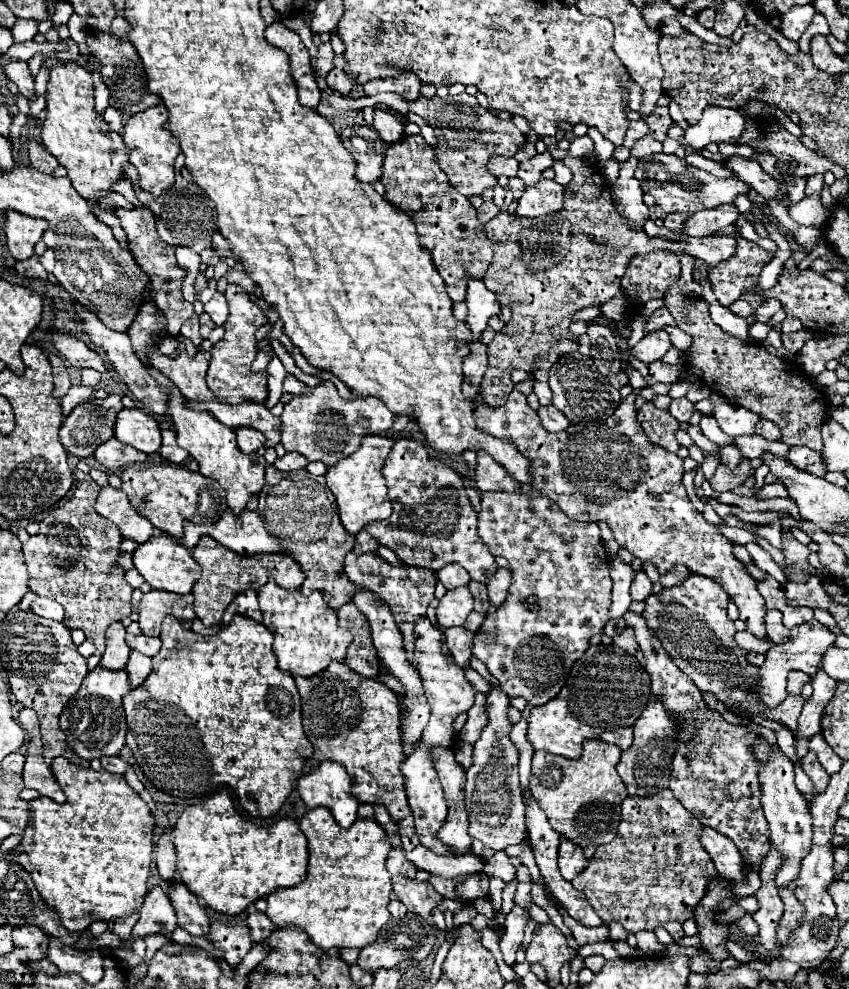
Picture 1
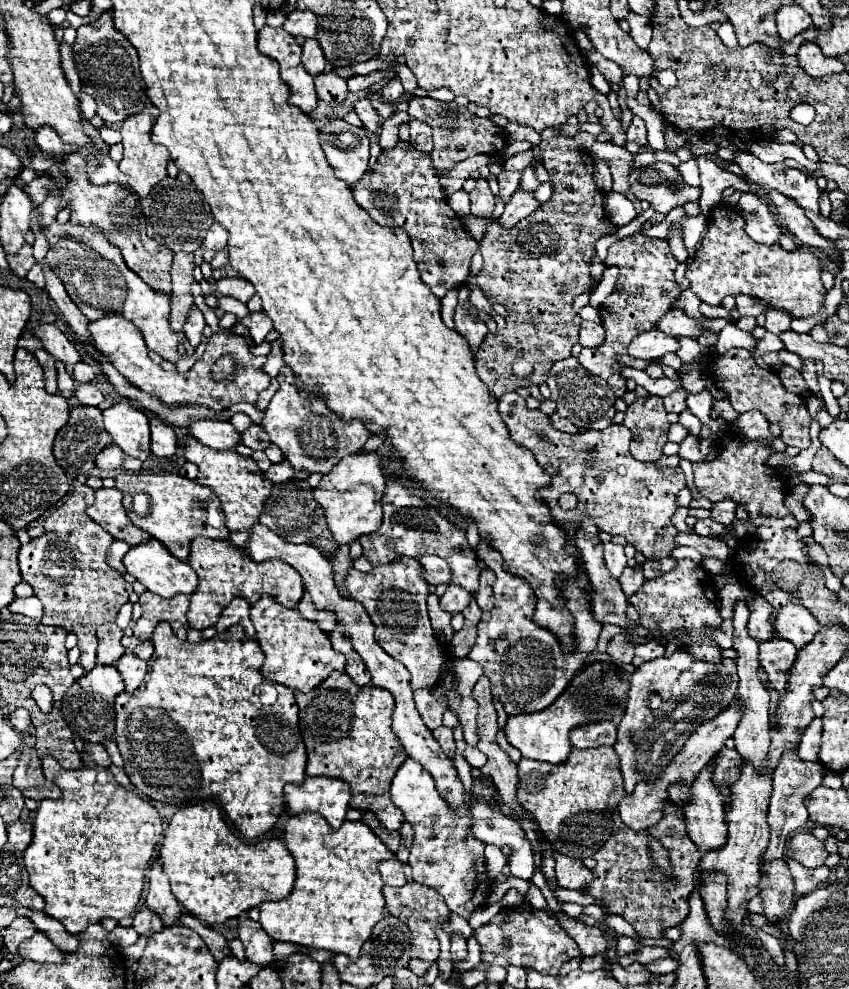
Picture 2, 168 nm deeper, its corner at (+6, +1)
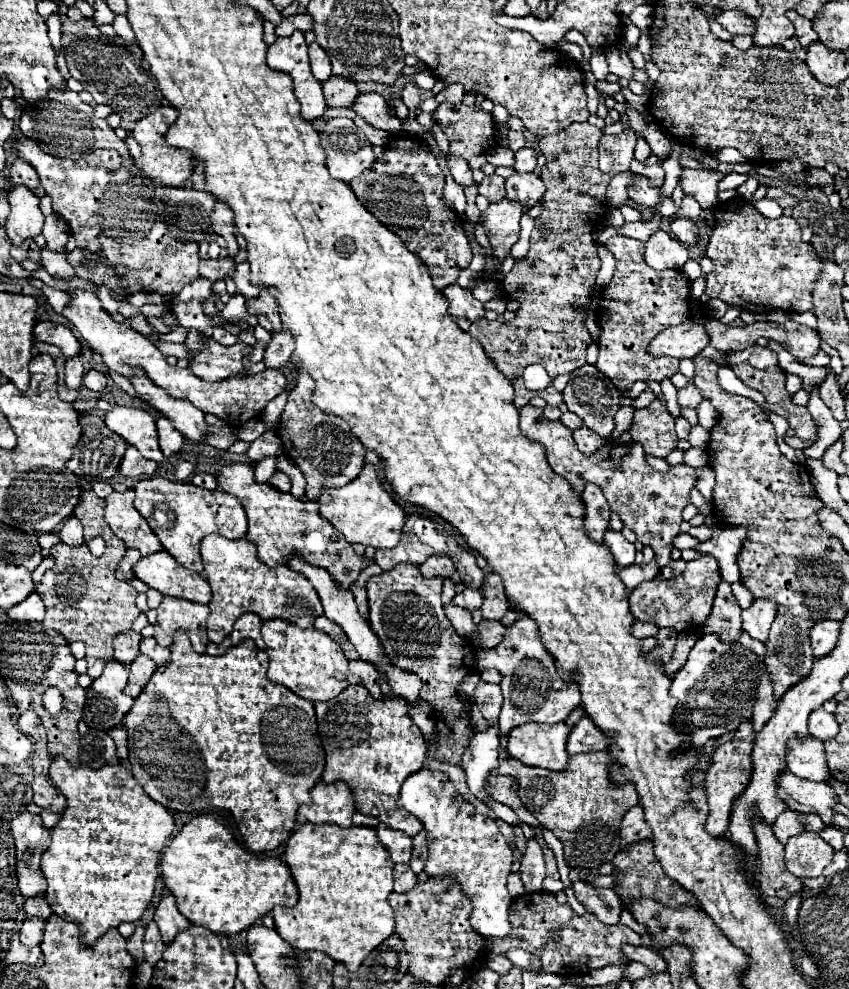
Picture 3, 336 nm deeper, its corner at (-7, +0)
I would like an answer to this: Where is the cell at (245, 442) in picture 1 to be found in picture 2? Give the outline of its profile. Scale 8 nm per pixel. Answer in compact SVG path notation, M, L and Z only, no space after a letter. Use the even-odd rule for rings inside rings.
M199 420L191 424L189 430L201 444L217 450L235 450L241 444L241 434L231 426L231 422Z

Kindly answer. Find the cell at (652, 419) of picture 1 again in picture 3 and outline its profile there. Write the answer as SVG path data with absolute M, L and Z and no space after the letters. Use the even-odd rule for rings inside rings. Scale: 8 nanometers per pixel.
M658 399L652 401L652 409L636 409L630 435L634 443L642 445L644 451L654 457L666 457L670 451L674 451L678 441L674 417Z

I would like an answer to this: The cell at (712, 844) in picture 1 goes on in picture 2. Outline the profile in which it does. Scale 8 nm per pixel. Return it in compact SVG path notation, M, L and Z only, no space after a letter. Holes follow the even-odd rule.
M707 764L693 782L691 806L685 810L687 834L701 852L723 848L727 842L727 824L723 800L711 782L711 764Z

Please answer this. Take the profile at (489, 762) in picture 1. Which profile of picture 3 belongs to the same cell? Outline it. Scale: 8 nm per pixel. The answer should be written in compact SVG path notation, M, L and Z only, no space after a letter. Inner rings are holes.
M530 839L530 841L526 841L526 853L520 863L520 879L524 883L524 889L528 893L542 891L544 877L546 877L546 869L544 869L542 849L536 843L536 839Z

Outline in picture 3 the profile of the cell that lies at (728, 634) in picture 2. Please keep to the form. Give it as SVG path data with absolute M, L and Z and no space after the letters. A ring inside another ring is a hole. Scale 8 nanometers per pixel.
M726 581L720 583L718 595L712 607L712 613L702 625L704 633L718 633L724 643L736 643L740 631L742 631L742 609L732 595L732 589Z

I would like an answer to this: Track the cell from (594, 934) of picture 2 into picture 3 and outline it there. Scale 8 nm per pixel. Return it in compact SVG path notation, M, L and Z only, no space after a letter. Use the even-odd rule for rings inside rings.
M624 947L624 953L628 955L628 959L642 963L644 967L648 967L654 973L666 973L668 971L666 961L660 955L656 955L654 951L650 951L648 947Z

